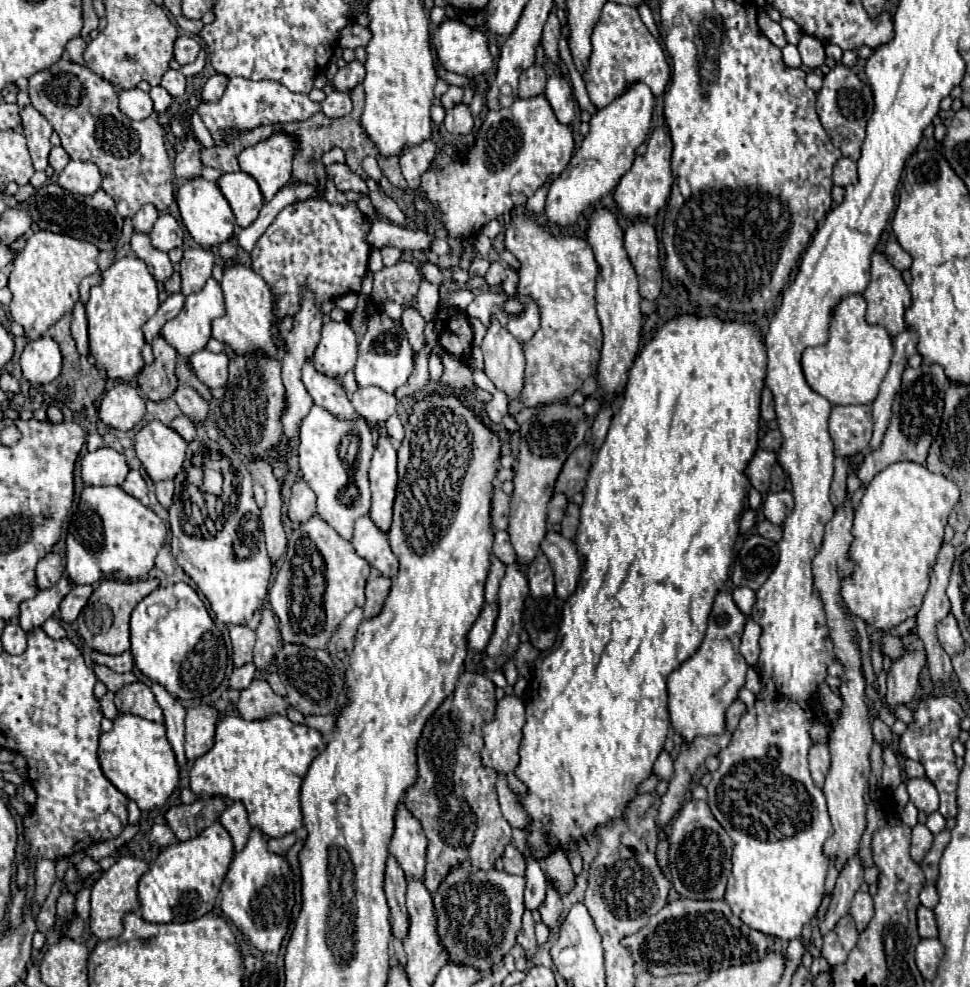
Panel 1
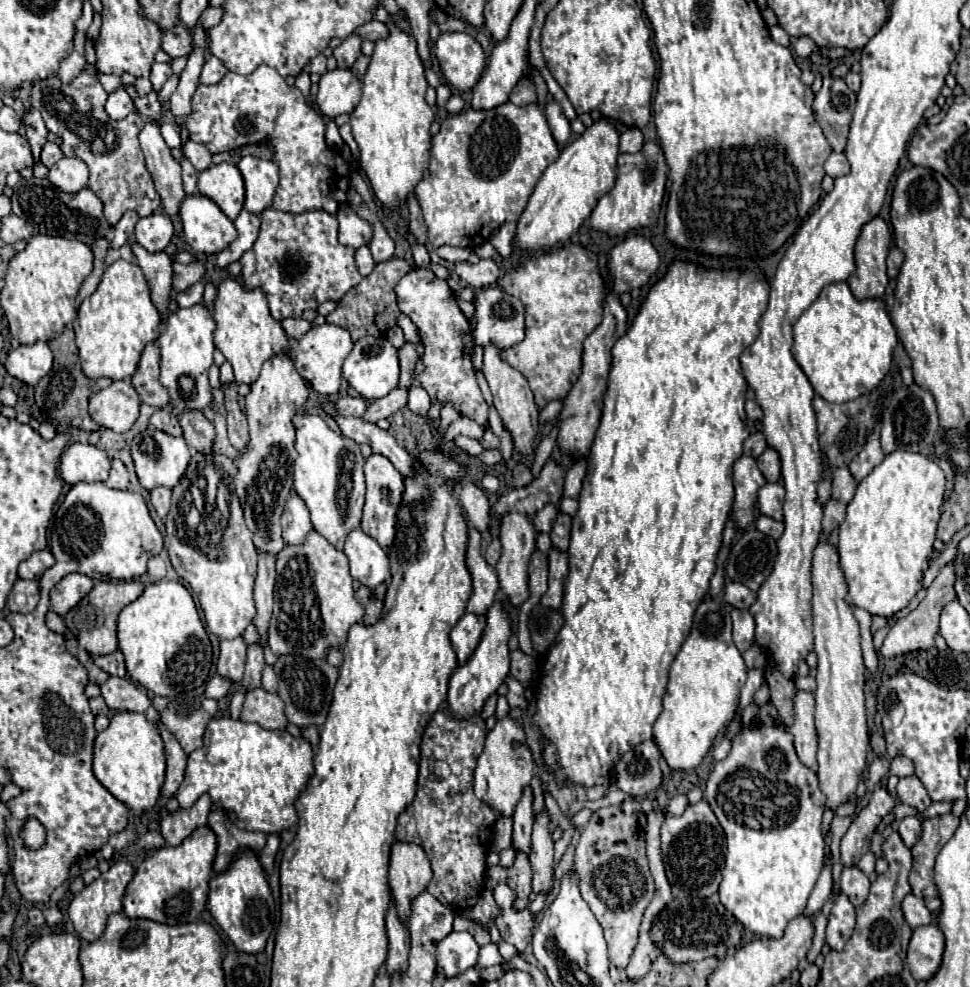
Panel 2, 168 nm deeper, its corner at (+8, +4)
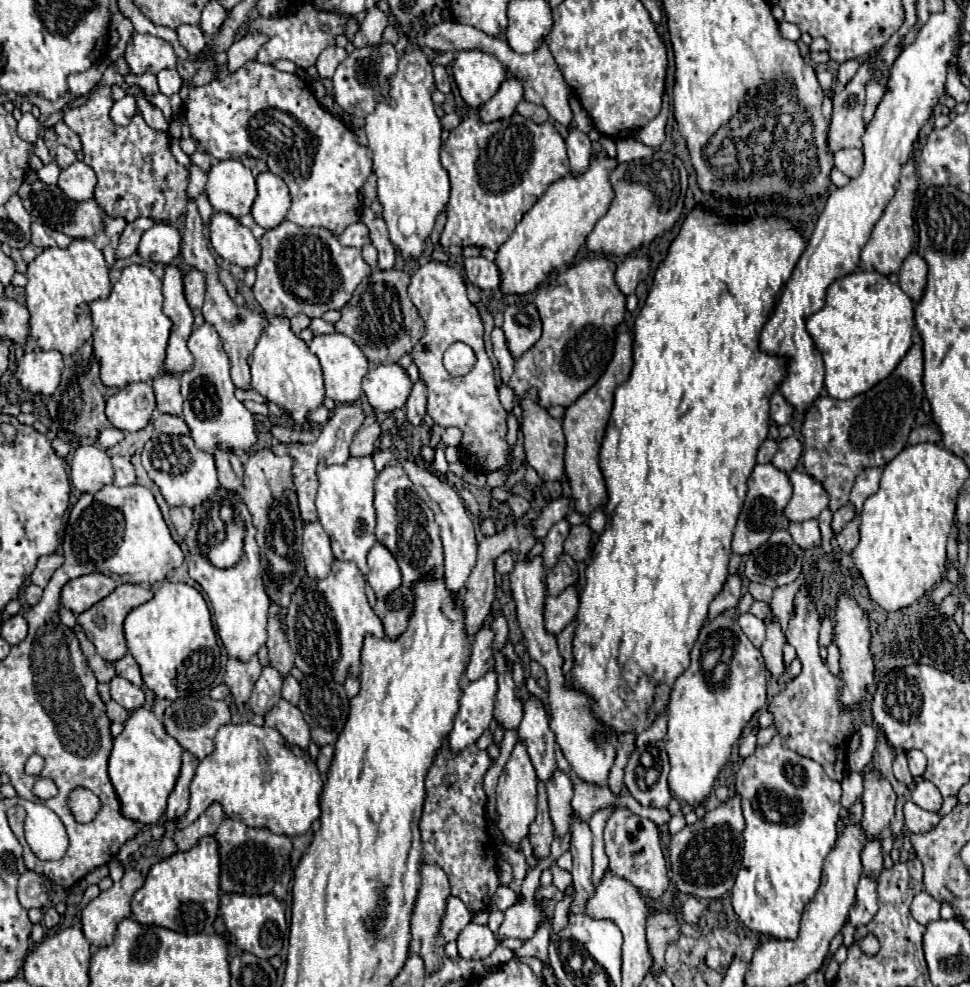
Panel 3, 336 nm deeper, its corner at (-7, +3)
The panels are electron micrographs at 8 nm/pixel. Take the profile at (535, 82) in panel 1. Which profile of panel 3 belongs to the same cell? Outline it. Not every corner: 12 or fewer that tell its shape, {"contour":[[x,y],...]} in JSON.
{"contour":[[518,103],[518,113],[534,123],[546,123],[548,111],[544,107]]}

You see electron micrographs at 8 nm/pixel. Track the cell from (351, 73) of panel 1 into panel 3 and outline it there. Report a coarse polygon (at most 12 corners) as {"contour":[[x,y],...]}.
{"contour":[[378,7],[368,9],[356,47],[378,45],[388,25],[388,15]]}

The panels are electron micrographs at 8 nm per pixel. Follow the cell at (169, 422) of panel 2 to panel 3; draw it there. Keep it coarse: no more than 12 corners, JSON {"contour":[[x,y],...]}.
{"contour":[[156,413],[152,425],[158,433],[186,435],[182,417]]}

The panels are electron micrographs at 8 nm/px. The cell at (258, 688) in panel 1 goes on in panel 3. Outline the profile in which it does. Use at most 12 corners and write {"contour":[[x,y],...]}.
{"contour":[[280,699],[266,713],[288,743],[302,751],[310,745],[310,727],[298,707]]}

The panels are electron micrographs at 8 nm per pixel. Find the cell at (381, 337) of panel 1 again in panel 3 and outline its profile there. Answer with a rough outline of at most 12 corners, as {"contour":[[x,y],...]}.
{"contour":[[396,363],[376,365],[362,389],[376,413],[406,405],[412,381]]}

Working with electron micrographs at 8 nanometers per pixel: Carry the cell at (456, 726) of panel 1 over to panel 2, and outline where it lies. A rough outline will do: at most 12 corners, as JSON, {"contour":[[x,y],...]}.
{"contour":[[447,704],[421,738],[397,840],[421,844],[427,892],[459,908],[485,888],[497,810],[473,792],[481,714]]}

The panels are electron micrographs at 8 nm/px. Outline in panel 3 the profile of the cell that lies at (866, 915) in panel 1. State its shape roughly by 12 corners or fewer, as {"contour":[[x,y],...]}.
{"contour":[[880,837],[868,839],[862,851],[864,875],[878,879],[882,871]]}

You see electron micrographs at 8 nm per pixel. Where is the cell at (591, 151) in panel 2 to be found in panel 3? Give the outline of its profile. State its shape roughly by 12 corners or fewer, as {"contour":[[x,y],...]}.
{"contour":[[616,159],[566,175],[496,253],[502,293],[574,261],[608,211]]}

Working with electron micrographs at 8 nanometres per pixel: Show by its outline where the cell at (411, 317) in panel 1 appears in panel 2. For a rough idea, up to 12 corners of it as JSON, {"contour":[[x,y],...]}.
{"contour":[[411,342],[399,348],[401,386],[411,386],[419,354]]}

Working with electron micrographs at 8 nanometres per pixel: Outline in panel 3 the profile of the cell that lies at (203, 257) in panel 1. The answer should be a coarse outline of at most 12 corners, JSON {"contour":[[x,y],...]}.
{"contour":[[190,269],[184,275],[184,295],[192,309],[202,307],[206,279]]}

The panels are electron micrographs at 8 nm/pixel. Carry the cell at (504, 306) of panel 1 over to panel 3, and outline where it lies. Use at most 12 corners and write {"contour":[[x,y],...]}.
{"contour":[[532,303],[508,305],[502,331],[512,357],[542,335]]}

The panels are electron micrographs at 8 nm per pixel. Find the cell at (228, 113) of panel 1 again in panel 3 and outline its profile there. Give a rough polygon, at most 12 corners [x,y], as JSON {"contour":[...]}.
{"contour":[[258,61],[190,89],[210,157],[284,179],[288,221],[360,221],[372,153],[298,75]]}

